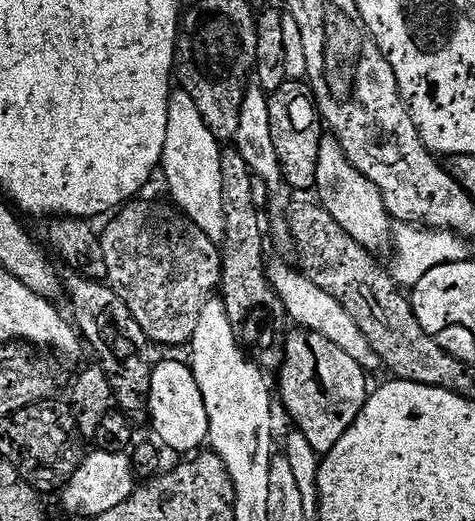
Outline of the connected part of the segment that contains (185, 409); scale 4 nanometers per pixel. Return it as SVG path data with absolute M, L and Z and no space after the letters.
M163 361L152 370L148 413L152 417L152 425L156 428L157 435L160 436L159 444L165 450L168 448L176 453L184 453L180 455L192 455L201 448L200 444L203 446L208 440L210 419L206 415L206 403L202 403L202 391L198 391L191 364Z

